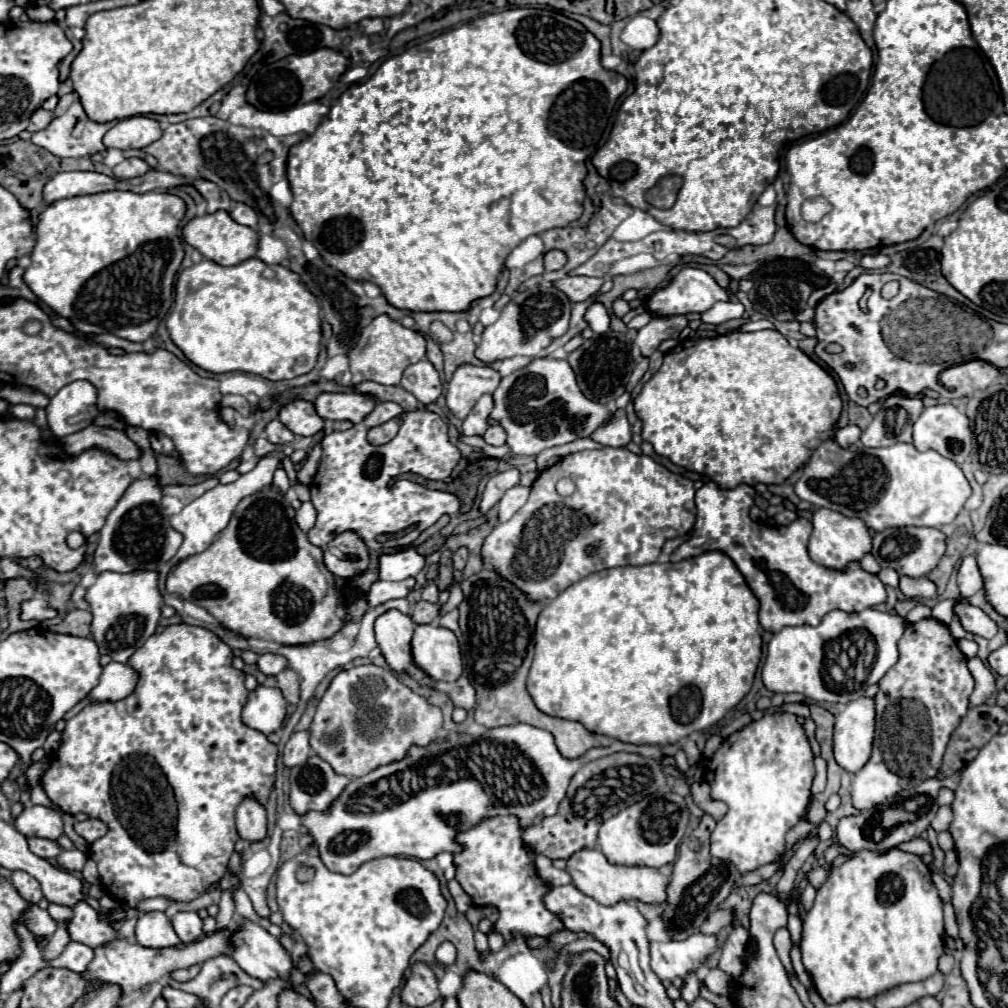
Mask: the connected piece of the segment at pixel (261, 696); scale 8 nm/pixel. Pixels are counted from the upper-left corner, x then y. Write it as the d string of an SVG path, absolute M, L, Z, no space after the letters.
M258 685L248 693L248 701L242 709L242 721L252 729L262 731L264 735L270 735L282 727L286 705L288 703L278 687Z

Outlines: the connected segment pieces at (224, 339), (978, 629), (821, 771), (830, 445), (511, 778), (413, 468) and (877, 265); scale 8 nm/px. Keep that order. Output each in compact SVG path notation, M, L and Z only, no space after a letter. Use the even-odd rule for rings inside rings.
M252 257L234 267L222 267L210 259L184 269L176 281L176 297L172 313L166 319L170 339L198 367L210 373L242 371L270 381L294 379L310 373L320 353L320 305L318 299L304 287L300 277L282 265L264 265Z
M958 603L954 607L956 615L960 617L960 623L966 631L974 633L974 635L980 635L980 637L986 637L986 639L992 639L996 633L998 633L998 625L978 607L970 605L970 603Z
M820 755L814 759L814 763L816 763L816 779L812 785L812 793L820 793L826 787L826 763Z
M824 441L810 457L802 477L794 485L800 499L816 507L862 519L870 529L888 527L942 527L952 523L970 497L970 483L962 469L936 451L918 451L912 443L888 447L842 449L836 441Z
M526 723L482 729L480 733L464 733L454 739L432 741L426 747L412 745L404 759L382 765L358 779L352 779L328 811L324 813L310 811L302 819L310 835L314 837L314 845L318 845L318 853L324 865L330 871L344 873L344 875L350 875L352 871L356 871L356 867L360 867L370 859L386 857L386 855L414 857L414 859L432 859L442 851L448 851L454 855L462 851L462 845L456 841L456 833L468 831L478 823L482 823L484 819L490 819L496 815L514 815L520 821L520 829L522 827L526 829L536 821L542 821L544 817L554 815L560 801L566 795L568 779L572 779L572 775L584 763L596 757L608 755L612 751L640 755L645 753L642 746L636 748L612 739L612 745L608 747L590 749L584 757L578 757L578 759L566 759L558 753L552 733L544 729L538 729ZM478 779L486 779L488 795Z
M378 403L372 415L368 415L362 423L352 425L346 431L334 431L326 435L322 439L322 449L324 453L318 463L318 473L310 485L310 495L318 511L318 519L308 531L308 541L316 547L326 547L340 531L360 531L360 537L364 539L368 549L408 547L424 529L434 525L442 515L454 515L460 511L460 501L456 495L426 487L430 481L446 479L462 455L458 447L452 445L448 439L448 425L436 413L424 407L406 413L398 403ZM394 417L402 417L398 435L386 445L370 445L366 441L368 429L382 425Z
M872 253L872 255L864 255L862 263L864 269L884 269L890 265L890 257L882 255L882 253Z

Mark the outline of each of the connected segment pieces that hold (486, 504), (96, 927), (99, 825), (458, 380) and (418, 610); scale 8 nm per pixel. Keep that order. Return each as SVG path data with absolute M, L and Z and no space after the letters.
M508 469L502 473L496 473L494 477L490 477L484 495L482 495L482 503L480 503L480 511L486 513L488 509L492 509L504 495L504 491L508 491L510 487L520 483L520 471L518 469Z
M78 901L72 911L74 917L68 927L72 941L80 941L94 949L100 943L106 943L108 939L116 939L114 929L106 921L98 919L98 911L92 909L86 901Z
M86 819L86 821L74 823L74 831L76 831L80 837L84 837L88 843L92 843L92 841L100 839L100 837L108 831L108 827L106 827L100 819Z
M460 365L452 379L448 381L448 389L446 389L446 407L450 409L450 413L458 419L464 419L472 407L476 405L476 401L484 395L484 393L492 393L500 383L500 373L494 371L488 365L476 367L476 365Z
M418 601L412 609L414 623L434 623L438 619L438 605L428 601Z

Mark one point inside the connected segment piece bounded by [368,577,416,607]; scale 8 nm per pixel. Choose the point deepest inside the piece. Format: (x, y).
(382, 591)

